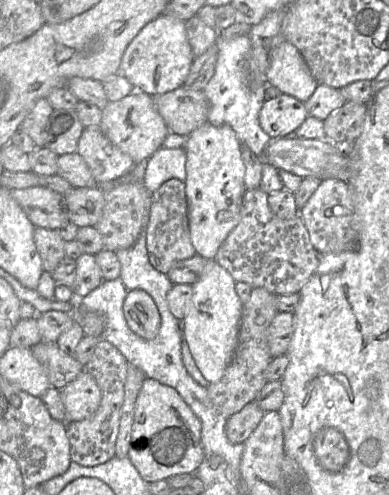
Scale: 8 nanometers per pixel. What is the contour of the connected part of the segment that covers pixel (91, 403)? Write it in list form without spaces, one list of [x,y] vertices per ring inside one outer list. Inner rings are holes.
[[[86,371],[60,390],[66,412],[66,422],[81,421],[90,418],[101,402],[101,391],[92,377]]]

